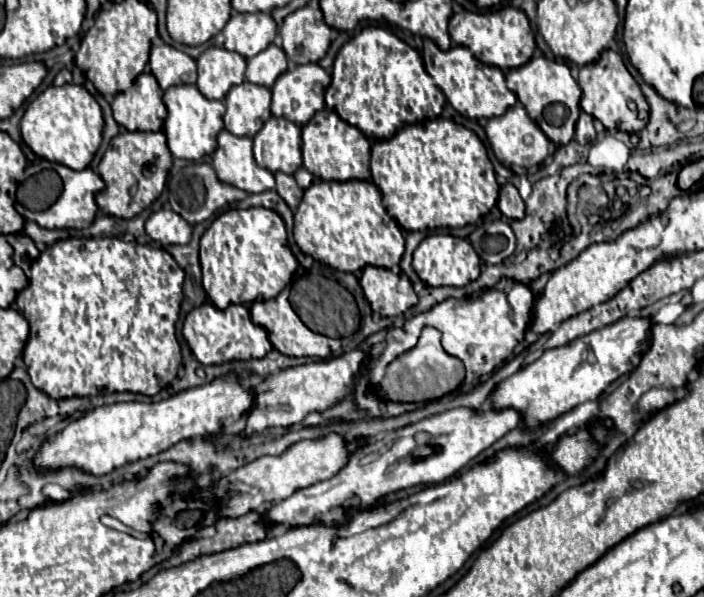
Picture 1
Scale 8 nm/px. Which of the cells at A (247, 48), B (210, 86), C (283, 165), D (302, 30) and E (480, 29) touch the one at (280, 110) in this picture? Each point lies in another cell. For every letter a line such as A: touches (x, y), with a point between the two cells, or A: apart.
A: apart
B: apart
C: touches (287, 119)
D: touches (304, 63)
E: apart

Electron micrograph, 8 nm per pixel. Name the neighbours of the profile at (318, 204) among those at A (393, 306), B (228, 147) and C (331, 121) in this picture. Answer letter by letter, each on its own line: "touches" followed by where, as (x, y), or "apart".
A: touches (375, 266)
B: apart
C: touches (344, 180)

